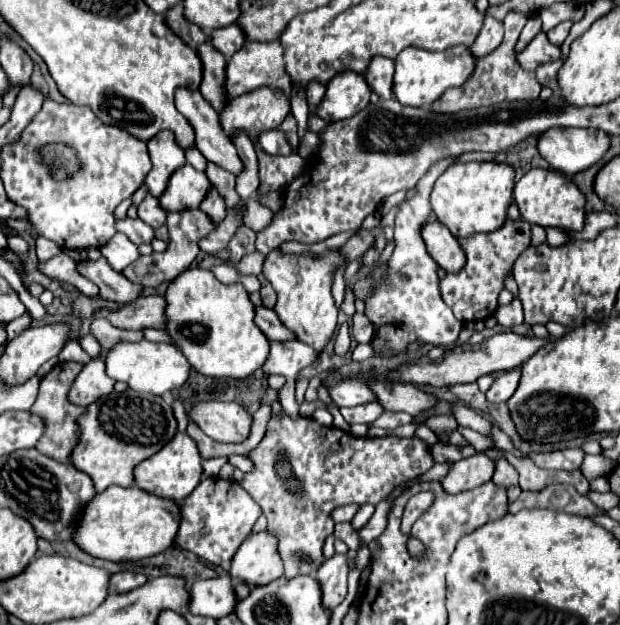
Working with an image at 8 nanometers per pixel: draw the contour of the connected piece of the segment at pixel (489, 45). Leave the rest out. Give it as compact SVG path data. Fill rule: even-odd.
M485 16L485 24L483 24L477 40L469 48L469 54L473 58L481 58L485 54L491 54L501 44L501 40L503 40L503 24L495 22L495 18Z

